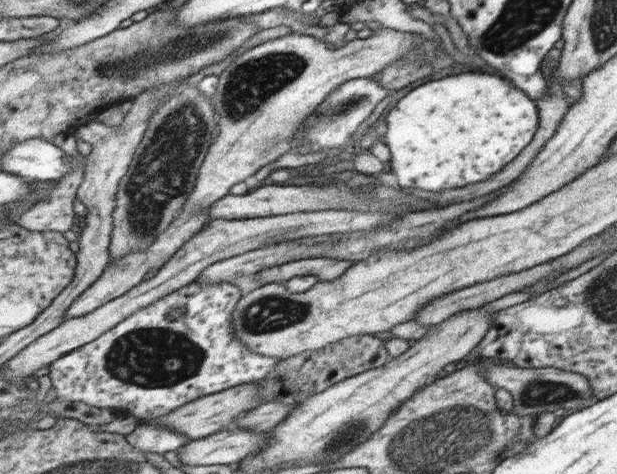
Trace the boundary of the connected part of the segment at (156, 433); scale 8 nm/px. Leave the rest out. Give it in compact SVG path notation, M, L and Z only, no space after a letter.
M141 422L135 430L127 435L128 441L142 453L166 453L174 451L189 440L171 429Z

